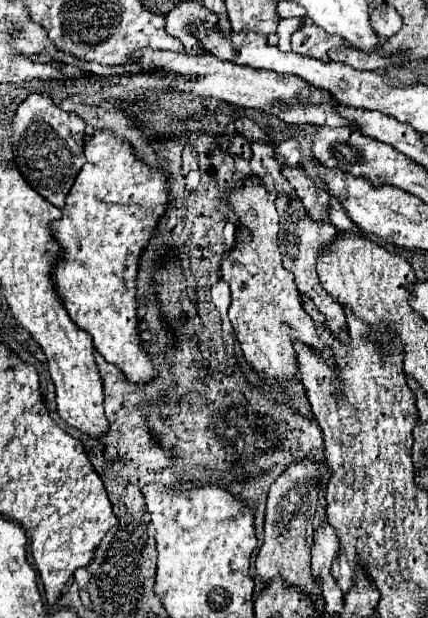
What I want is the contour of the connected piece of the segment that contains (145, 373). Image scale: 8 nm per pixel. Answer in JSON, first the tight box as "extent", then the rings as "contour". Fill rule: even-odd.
{"extent":[52,131,170,385],"contour":[[[98,131],[96,135],[86,139],[84,145],[86,165],[76,177],[72,191],[68,193],[66,205],[62,209],[62,219],[52,225],[54,237],[62,243],[64,257],[56,265],[54,283],[56,289],[68,309],[70,319],[92,335],[96,351],[112,365],[116,365],[124,379],[136,385],[146,385],[158,377],[158,371],[152,365],[148,353],[144,353],[138,331],[138,313],[136,313],[136,279],[138,279],[138,263],[140,255],[146,251],[148,241],[156,235],[158,221],[168,209],[170,189],[168,175],[158,169],[146,165],[132,149],[128,141],[114,135],[112,131]]]}

